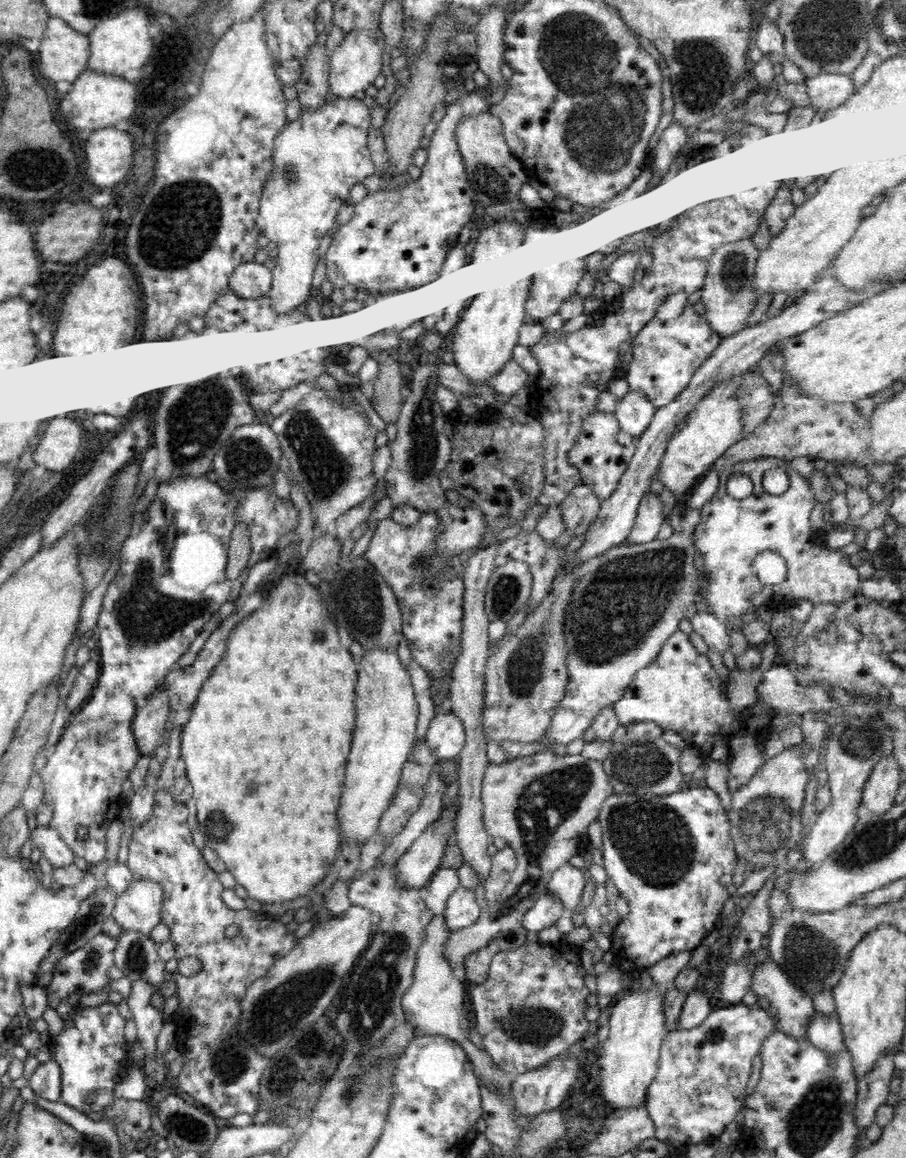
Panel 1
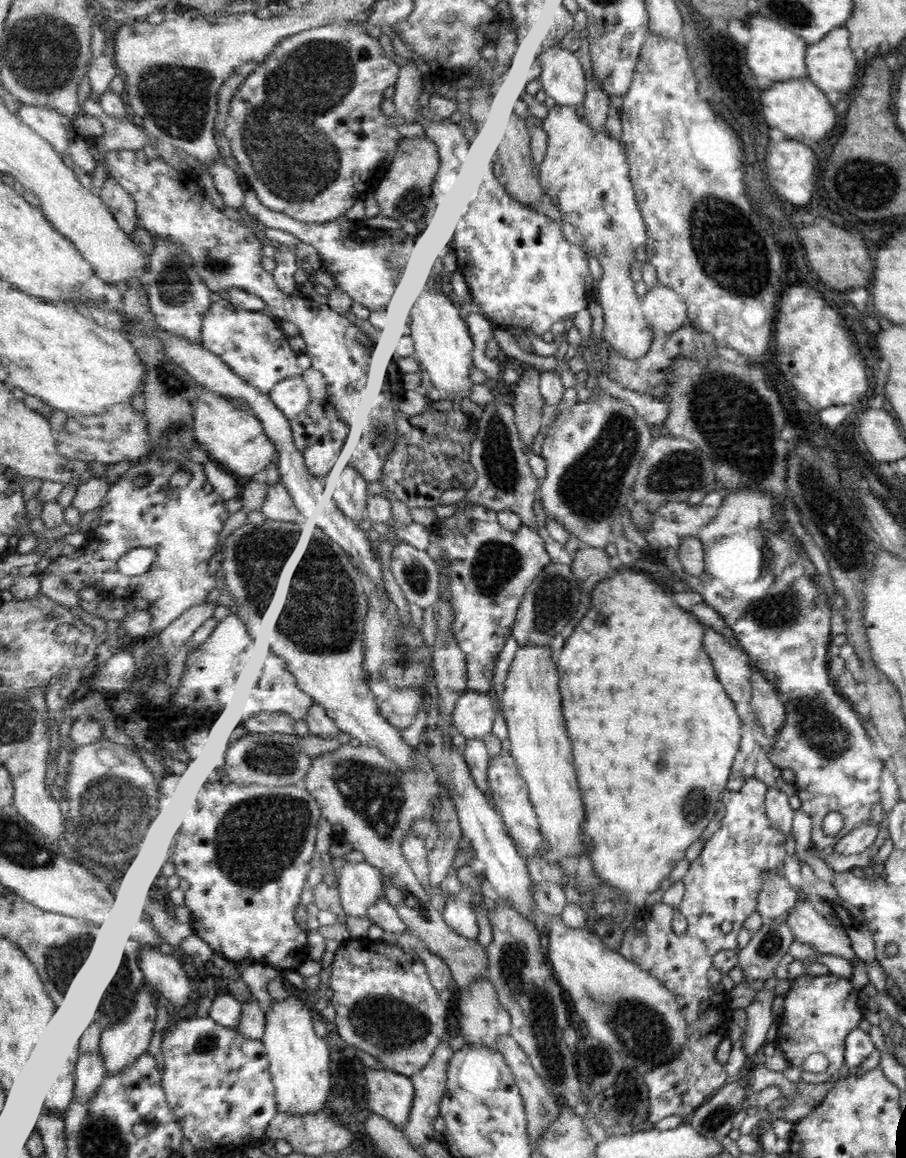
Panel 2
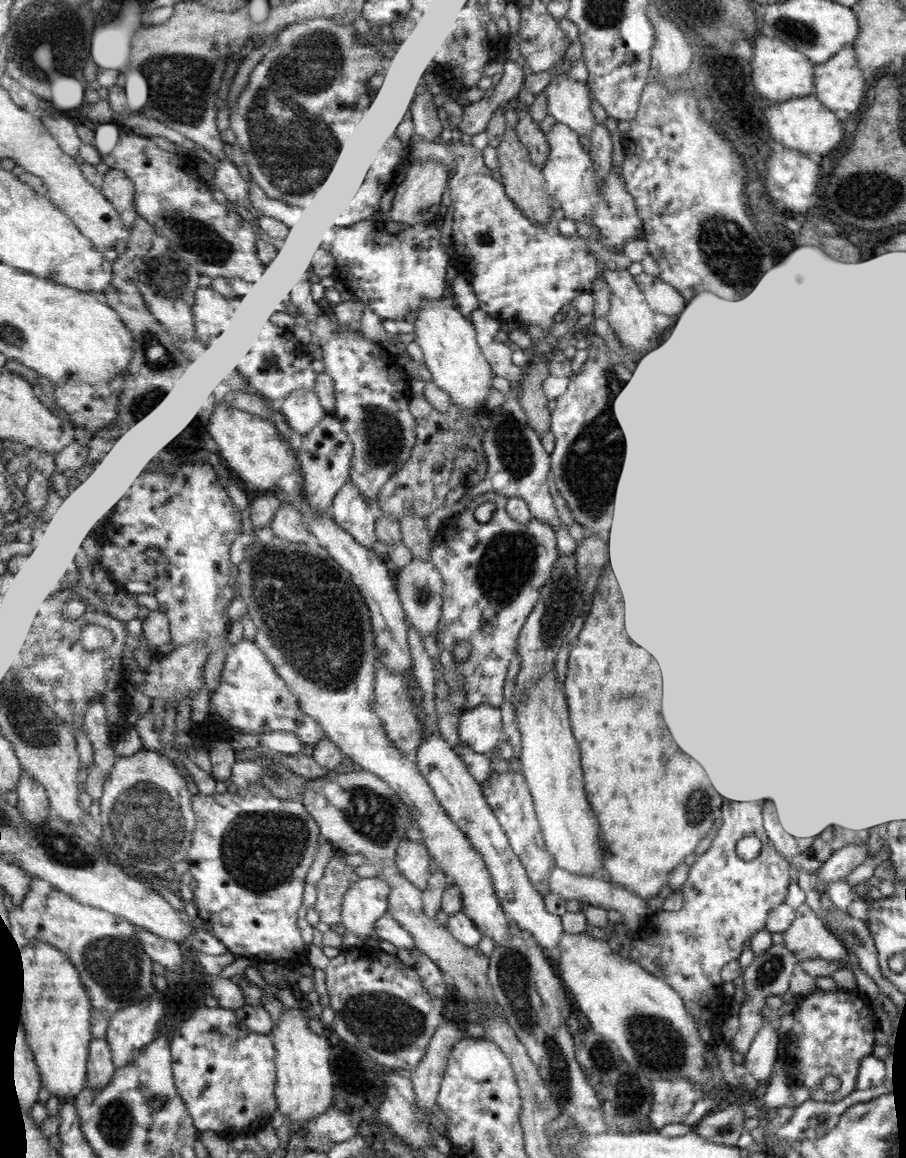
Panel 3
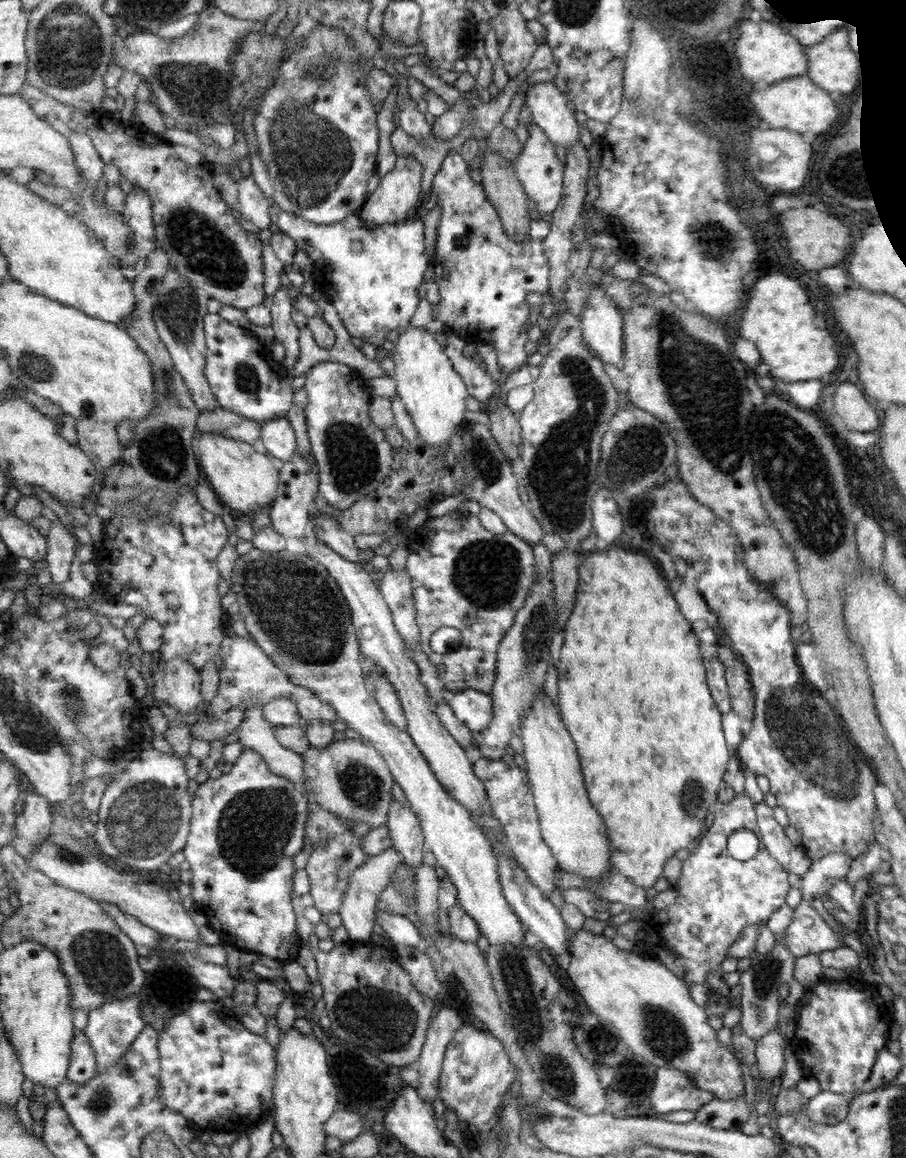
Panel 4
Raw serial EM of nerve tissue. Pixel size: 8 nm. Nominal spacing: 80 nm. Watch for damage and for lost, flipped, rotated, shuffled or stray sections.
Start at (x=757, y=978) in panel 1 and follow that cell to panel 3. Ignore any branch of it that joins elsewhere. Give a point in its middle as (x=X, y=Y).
(x=132, y=1031)

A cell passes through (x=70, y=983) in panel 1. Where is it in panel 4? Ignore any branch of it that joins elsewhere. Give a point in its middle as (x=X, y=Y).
(x=809, y=933)

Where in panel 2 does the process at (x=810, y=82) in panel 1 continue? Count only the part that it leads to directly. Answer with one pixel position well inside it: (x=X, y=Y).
(x=58, y=128)

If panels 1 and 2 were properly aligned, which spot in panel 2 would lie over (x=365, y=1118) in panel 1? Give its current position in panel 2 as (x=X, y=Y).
(x=548, y=1141)

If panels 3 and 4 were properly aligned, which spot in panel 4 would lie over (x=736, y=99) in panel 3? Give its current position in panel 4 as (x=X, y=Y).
(x=726, y=87)

